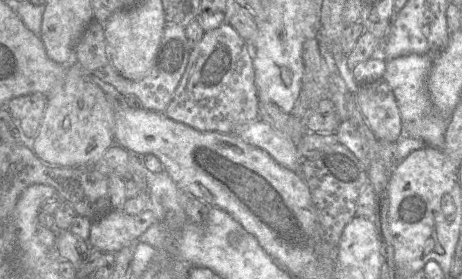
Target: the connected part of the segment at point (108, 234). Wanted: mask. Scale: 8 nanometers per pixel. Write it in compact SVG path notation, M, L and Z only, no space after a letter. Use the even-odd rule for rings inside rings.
M151 201L149 205L139 214L137 215L130 215L126 213L124 210L117 210L112 209L108 214L106 214L104 217L92 221L91 229L90 229L90 235L88 238L88 243L90 246L97 248L103 253L114 253L116 254L121 249L128 245L135 245L136 242L139 241L139 237L153 224L157 223L156 216L151 210Z

